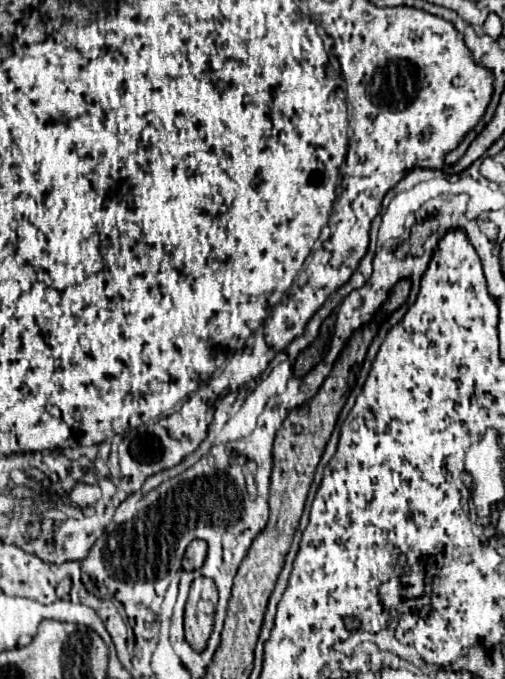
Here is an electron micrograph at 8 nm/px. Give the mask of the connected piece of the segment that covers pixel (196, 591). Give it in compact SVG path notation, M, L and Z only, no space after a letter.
M197 576L191 584L185 604L185 640L201 652L213 628L213 606L217 604L217 586L211 578Z

